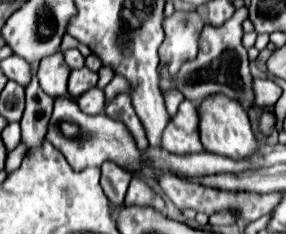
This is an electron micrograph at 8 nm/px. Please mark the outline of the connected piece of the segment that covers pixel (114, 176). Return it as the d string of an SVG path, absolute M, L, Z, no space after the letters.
M112 162L102 164L102 180L100 180L100 184L102 184L104 194L110 200L112 210L122 206L130 180L132 180L132 174L128 170L120 168L118 164L112 164Z

